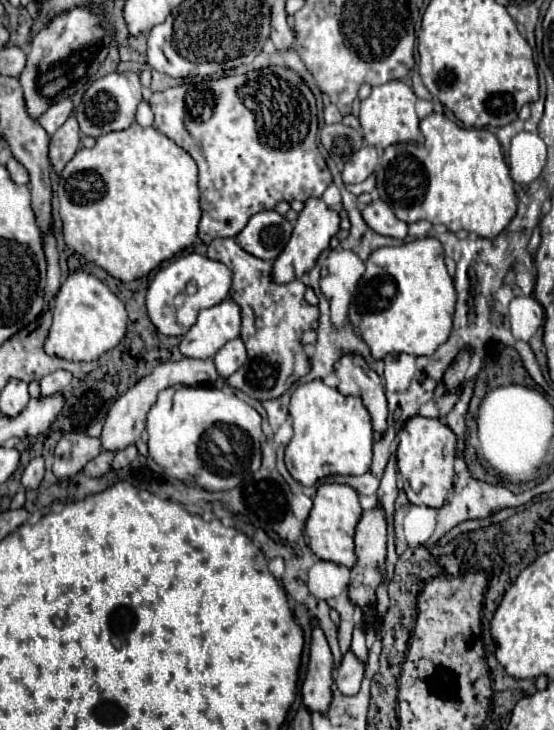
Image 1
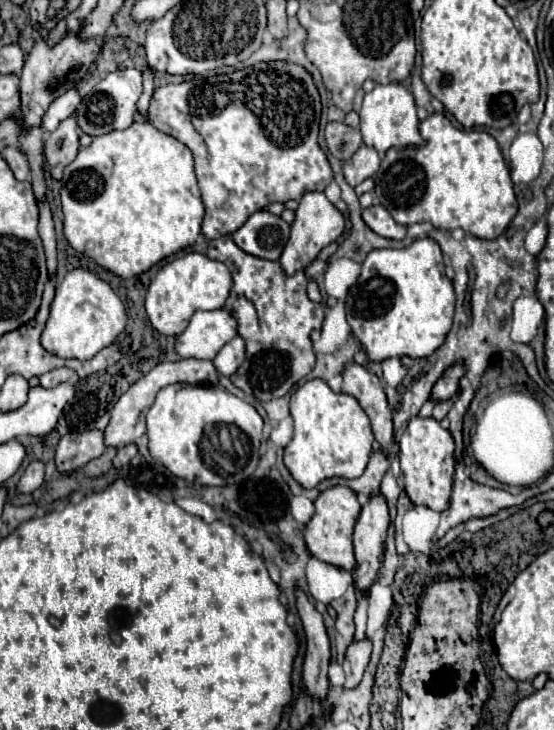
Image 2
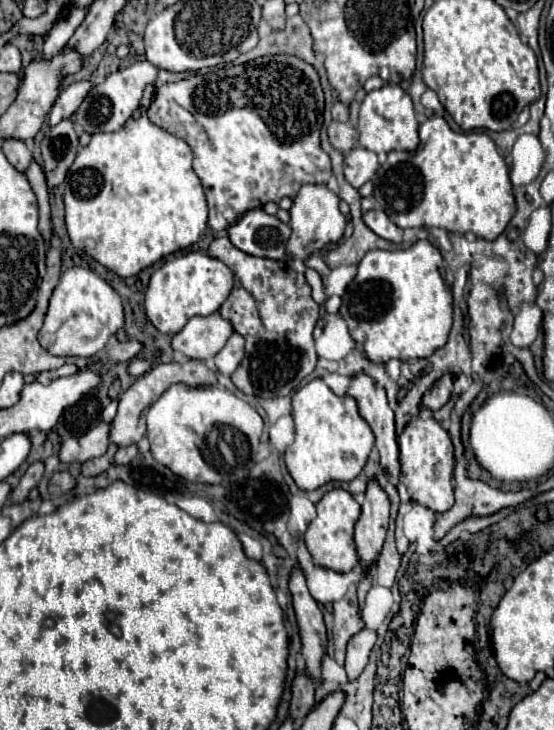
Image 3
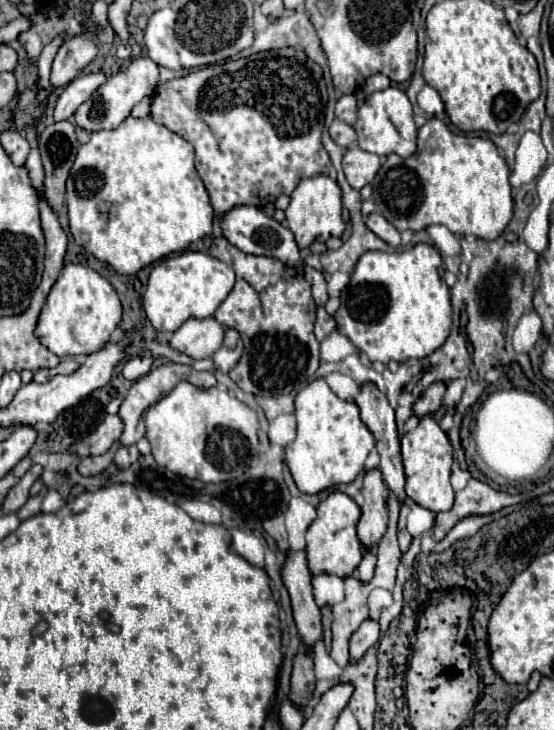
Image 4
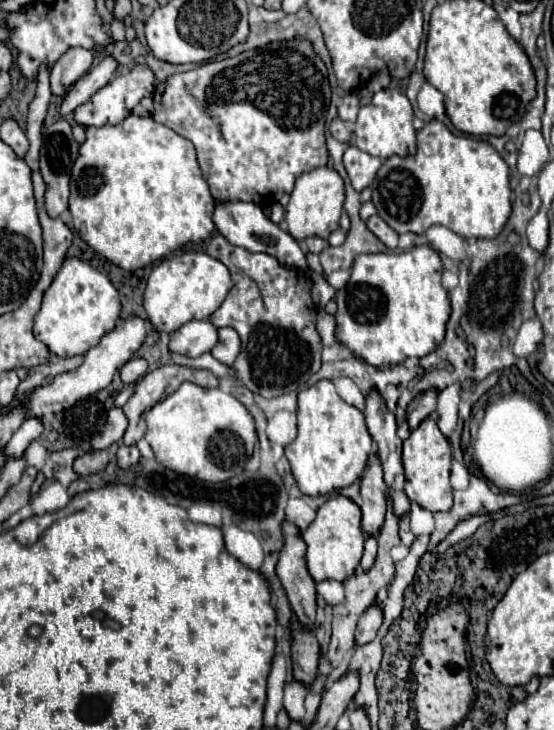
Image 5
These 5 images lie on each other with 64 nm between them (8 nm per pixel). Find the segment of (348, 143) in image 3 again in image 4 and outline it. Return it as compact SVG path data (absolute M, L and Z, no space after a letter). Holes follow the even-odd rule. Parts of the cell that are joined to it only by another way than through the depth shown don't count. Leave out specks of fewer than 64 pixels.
M334 120L330 124L330 130L328 132L330 132L332 140L338 146L342 146L342 148L350 148L350 146L356 144L356 132L354 132L354 128L350 124L342 122L342 120Z

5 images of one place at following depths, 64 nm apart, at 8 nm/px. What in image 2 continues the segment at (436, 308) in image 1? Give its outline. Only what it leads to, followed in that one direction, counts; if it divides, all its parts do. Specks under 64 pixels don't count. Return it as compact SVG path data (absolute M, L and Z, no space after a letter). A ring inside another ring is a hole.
M420 238L406 248L380 248L380 250L372 250L366 256L366 260L362 262L362 274L354 284L354 288L348 292L346 318L352 328L352 334L360 340L370 360L382 362L394 356L424 358L444 344L446 334L450 332L452 326L454 302L456 302L454 288L444 274L442 250L438 242L432 238Z

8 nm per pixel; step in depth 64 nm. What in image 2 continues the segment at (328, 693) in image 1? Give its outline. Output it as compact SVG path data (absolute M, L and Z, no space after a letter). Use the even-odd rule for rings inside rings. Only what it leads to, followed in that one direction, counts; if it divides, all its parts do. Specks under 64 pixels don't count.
M296 590L298 612L306 630L306 658L304 658L304 688L312 700L322 700L328 694L328 664L330 664L330 640L320 612L310 600Z

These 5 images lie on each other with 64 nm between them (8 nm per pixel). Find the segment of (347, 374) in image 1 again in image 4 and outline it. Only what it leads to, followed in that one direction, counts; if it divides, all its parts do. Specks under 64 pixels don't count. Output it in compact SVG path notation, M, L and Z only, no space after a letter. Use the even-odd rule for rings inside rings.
M366 382L360 386L358 394L354 396L354 402L356 406L360 408L360 418L362 422L370 428L370 432L374 434L376 438L376 448L380 452L380 472L388 484L388 488L400 498L400 502L406 498L406 492L404 492L404 468L402 468L402 458L400 458L400 438L398 438L398 432L396 432L396 422L394 422L394 410L390 408L386 396L372 384L372 382Z

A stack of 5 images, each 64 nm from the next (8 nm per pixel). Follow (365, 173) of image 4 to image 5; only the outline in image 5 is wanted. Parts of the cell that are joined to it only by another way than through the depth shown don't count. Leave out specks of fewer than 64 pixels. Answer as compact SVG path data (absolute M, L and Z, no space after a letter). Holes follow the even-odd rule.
M348 146L348 150L344 152L344 168L356 192L362 192L376 178L380 164L380 158L370 156L356 146Z

